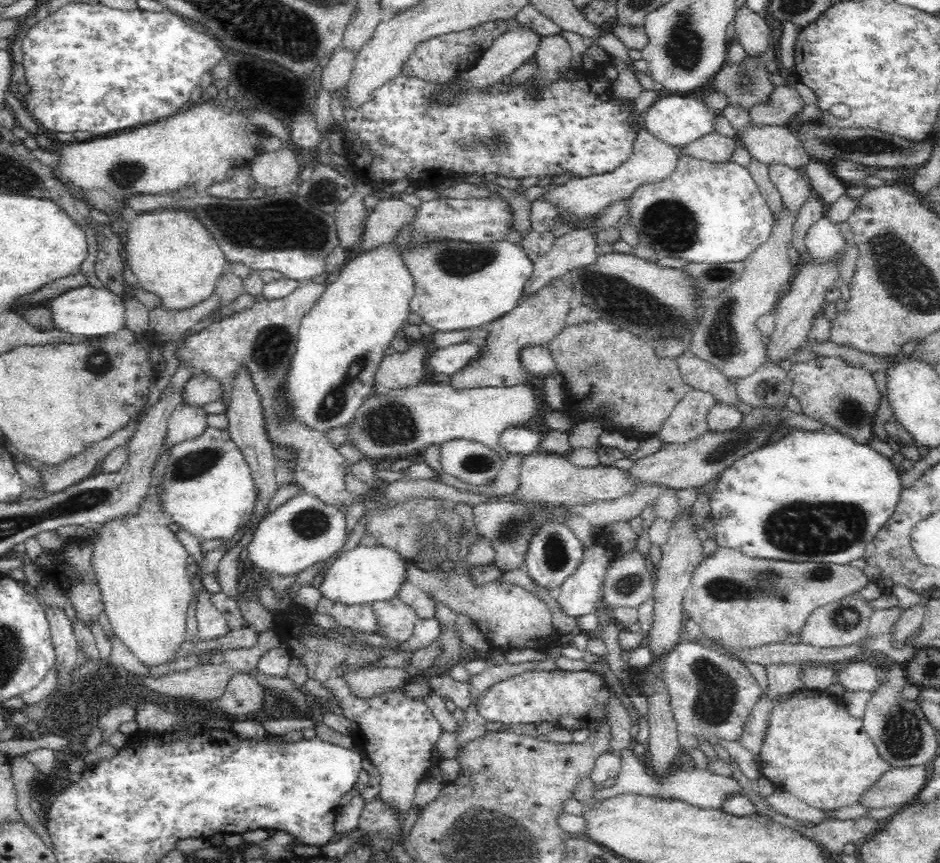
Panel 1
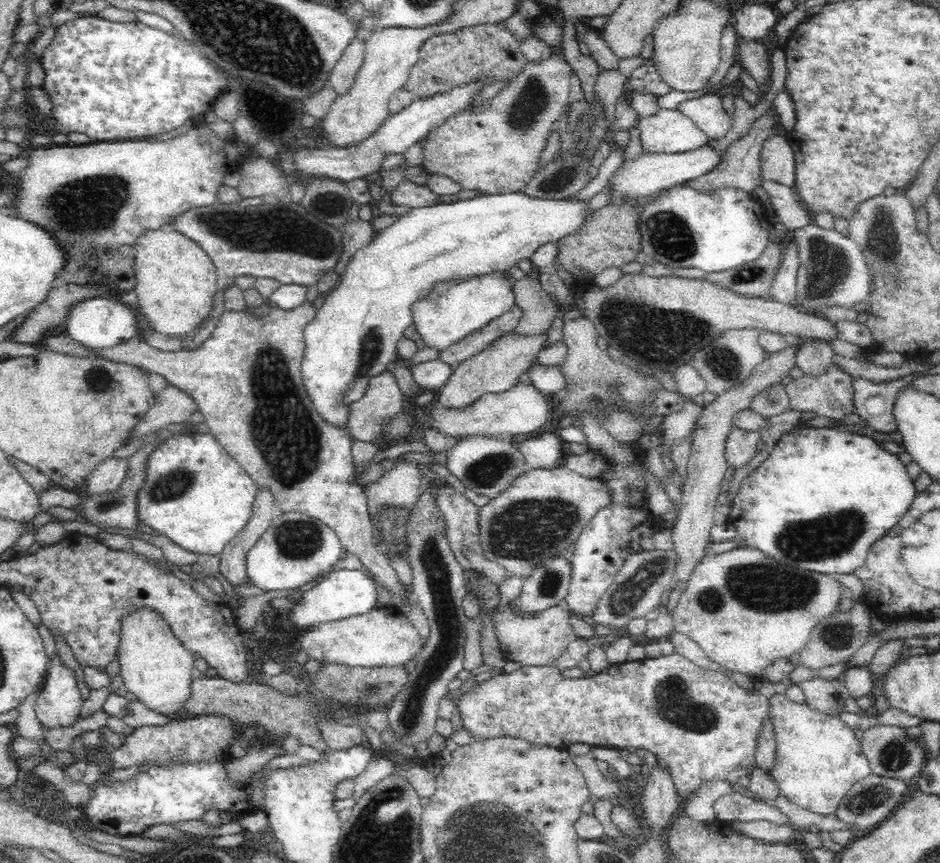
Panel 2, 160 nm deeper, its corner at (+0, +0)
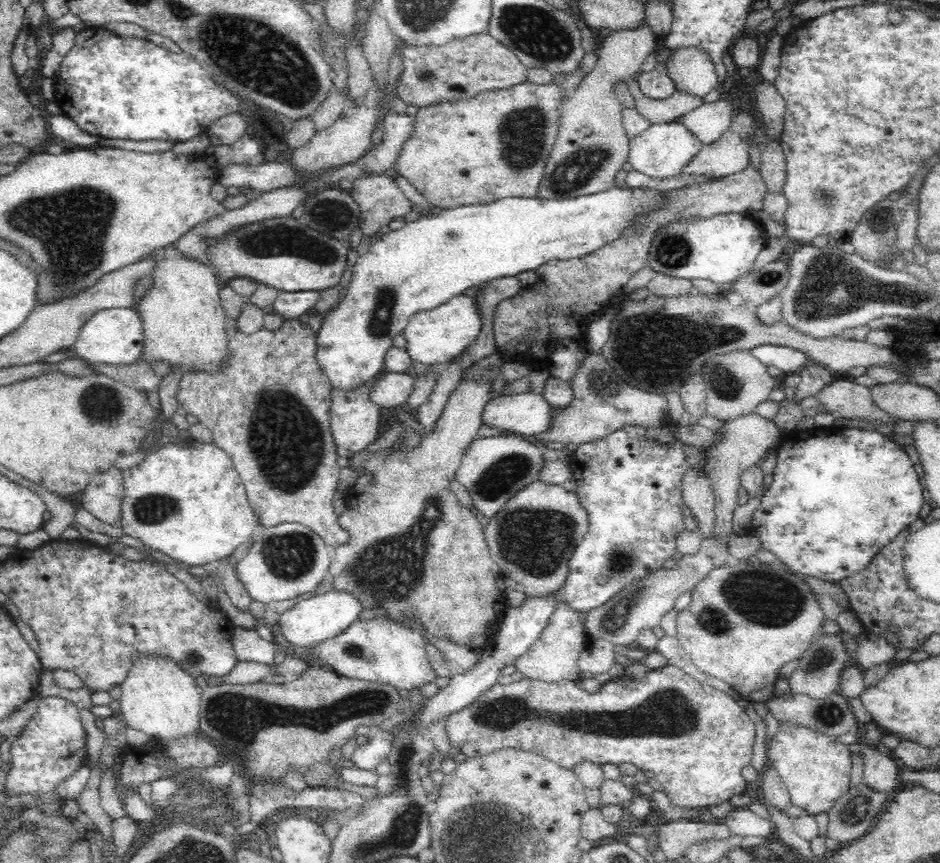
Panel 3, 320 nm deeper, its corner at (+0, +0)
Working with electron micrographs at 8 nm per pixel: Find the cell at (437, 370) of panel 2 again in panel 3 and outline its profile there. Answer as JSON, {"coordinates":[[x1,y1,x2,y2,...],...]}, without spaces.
{"coordinates":[[412,371,383,372,374,383,372,399,376,400,376,403,382,403,384,408,403,406,414,390,414,382,416,375]]}

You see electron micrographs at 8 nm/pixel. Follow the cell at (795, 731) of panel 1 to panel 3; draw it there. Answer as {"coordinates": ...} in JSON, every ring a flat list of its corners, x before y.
{"coordinates":[[780,719,777,729,766,741,769,761,774,763,790,797,790,804,810,814,828,812,834,802,849,791,852,780,852,758,849,744,838,742,840,738,831,733,816,731,804,725]]}

